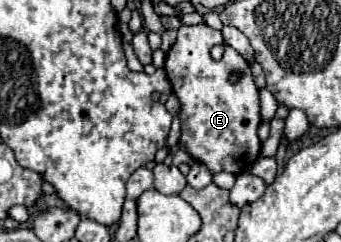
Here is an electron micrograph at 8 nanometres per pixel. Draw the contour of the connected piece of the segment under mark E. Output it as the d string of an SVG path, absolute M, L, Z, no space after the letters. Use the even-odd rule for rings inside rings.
M205 23L191 27L181 25L177 41L167 53L165 71L173 85L173 93L181 101L181 143L185 145L187 153L193 159L205 163L211 173L227 171L237 175L251 169L261 149L261 141L257 137L257 127L261 123L259 89L253 83L249 63L233 47L223 43L223 59L211 59L209 51L215 43L223 43L223 37L219 31L207 27ZM231 71L243 71L241 81L235 85L229 83Z

